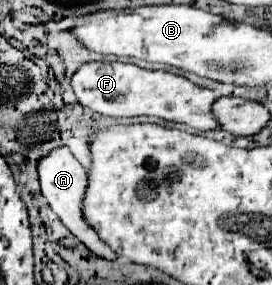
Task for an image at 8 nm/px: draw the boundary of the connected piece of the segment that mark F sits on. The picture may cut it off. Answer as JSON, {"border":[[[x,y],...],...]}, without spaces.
{"border":[[[86,63],[72,77],[72,89],[78,101],[108,117],[134,117],[154,115],[172,123],[186,123],[198,131],[218,129],[218,121],[212,115],[212,105],[218,99],[214,91],[202,89],[182,75],[166,71],[148,71],[130,63]]]}

